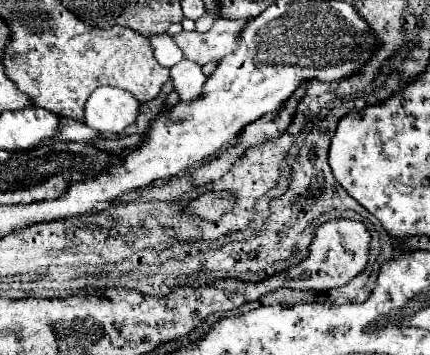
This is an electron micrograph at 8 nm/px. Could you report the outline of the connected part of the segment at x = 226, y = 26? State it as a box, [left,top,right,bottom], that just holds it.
[172,19,249,65]

